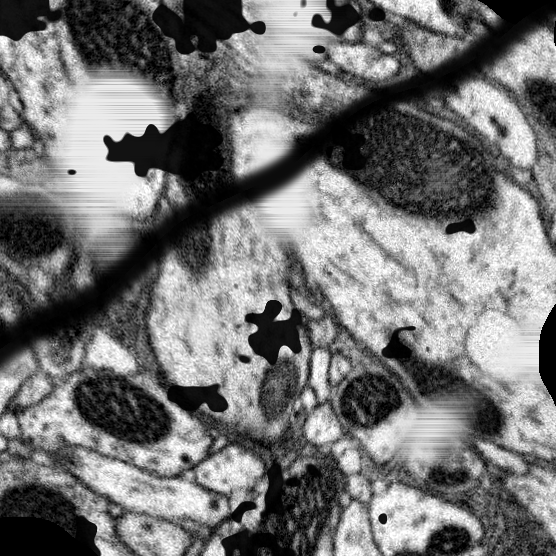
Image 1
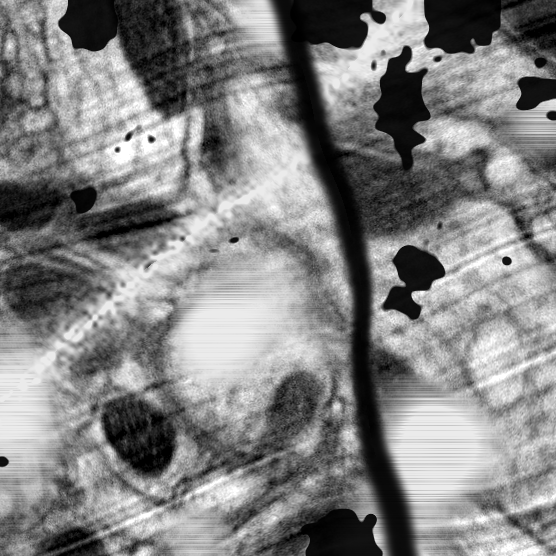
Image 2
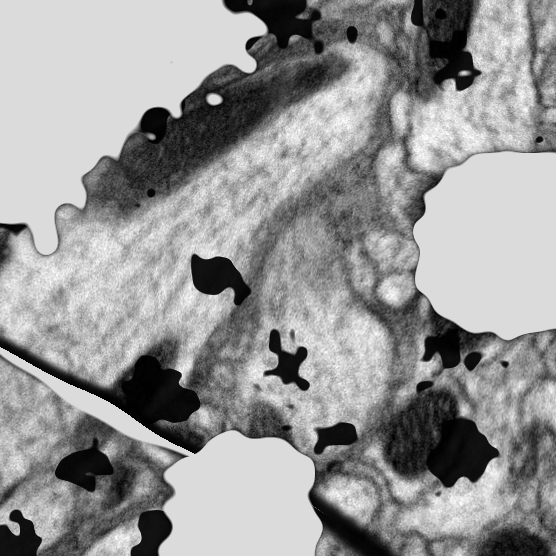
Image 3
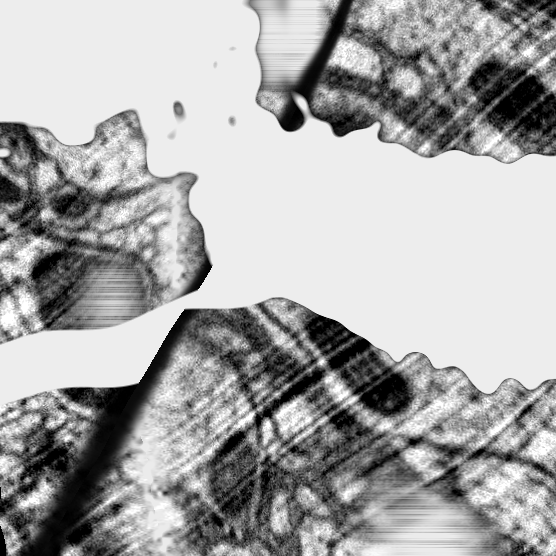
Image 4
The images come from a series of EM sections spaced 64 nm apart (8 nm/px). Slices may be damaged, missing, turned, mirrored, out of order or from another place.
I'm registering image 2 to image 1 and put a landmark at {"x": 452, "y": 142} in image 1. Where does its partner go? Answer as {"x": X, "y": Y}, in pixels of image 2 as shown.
{"x": 422, "y": 174}

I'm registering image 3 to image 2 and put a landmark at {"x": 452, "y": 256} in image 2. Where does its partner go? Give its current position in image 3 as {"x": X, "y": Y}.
{"x": 70, "y": 267}

